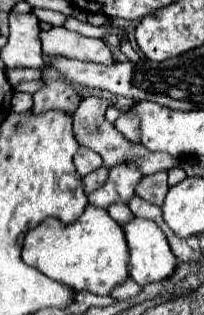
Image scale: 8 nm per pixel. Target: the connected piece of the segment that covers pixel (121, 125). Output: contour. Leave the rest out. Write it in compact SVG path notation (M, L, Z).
M123 114L117 122L115 122L115 128L125 136L129 138L131 142L139 142L139 130L137 130L137 118L133 118L131 114Z

